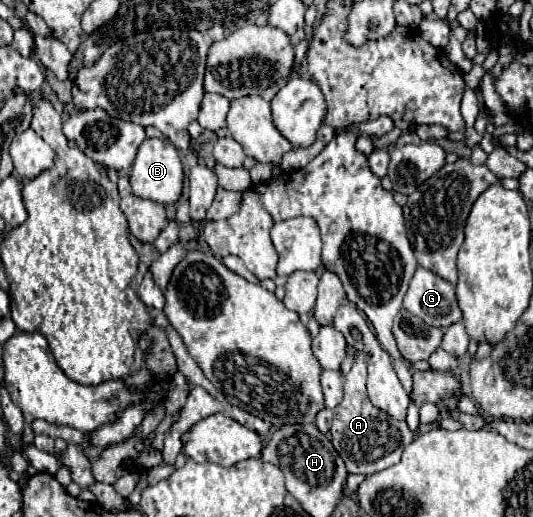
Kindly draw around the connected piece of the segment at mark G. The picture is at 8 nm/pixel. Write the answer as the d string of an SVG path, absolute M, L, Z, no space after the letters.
M421 266L411 278L403 306L429 326L437 328L447 328L463 318L455 298L455 286Z

